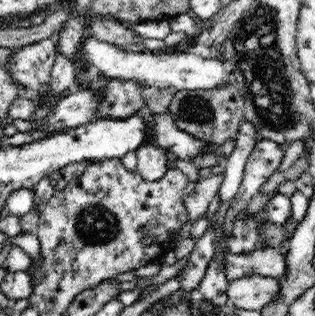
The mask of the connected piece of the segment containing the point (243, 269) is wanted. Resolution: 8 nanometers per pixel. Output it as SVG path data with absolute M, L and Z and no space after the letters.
M266 247L250 254L228 254L223 256L226 278L236 280L248 274L256 274L273 279L284 276L286 260L276 248Z

